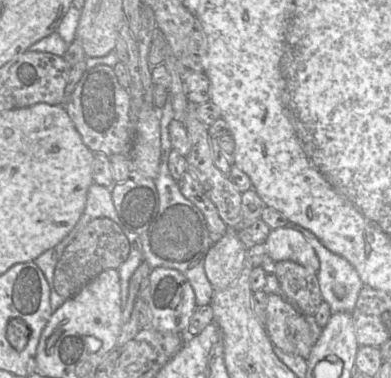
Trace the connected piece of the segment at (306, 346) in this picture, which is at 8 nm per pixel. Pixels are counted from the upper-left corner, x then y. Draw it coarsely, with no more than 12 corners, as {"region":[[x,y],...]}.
{"region":[[278,294],[265,328],[275,347],[304,359],[322,331]]}

